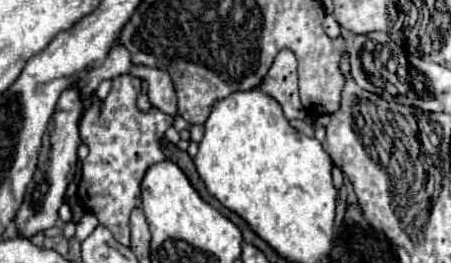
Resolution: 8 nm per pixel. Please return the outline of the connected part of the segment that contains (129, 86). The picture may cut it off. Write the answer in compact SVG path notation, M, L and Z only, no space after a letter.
M123 74L123 76L113 78L113 88L105 100L99 100L95 92L91 94L91 106L83 112L83 118L79 124L79 132L81 132L83 142L89 148L89 156L83 160L83 166L81 166L83 180L79 182L77 200L81 206L93 212L99 218L99 224L103 224L115 236L115 240L121 242L123 246L129 246L129 214L135 206L141 204L141 192L139 192L141 180L151 164L165 160L161 144L165 140L165 130L173 126L173 116L161 112L157 106L151 106L149 112L141 112L137 108L141 84L143 80L133 74Z

